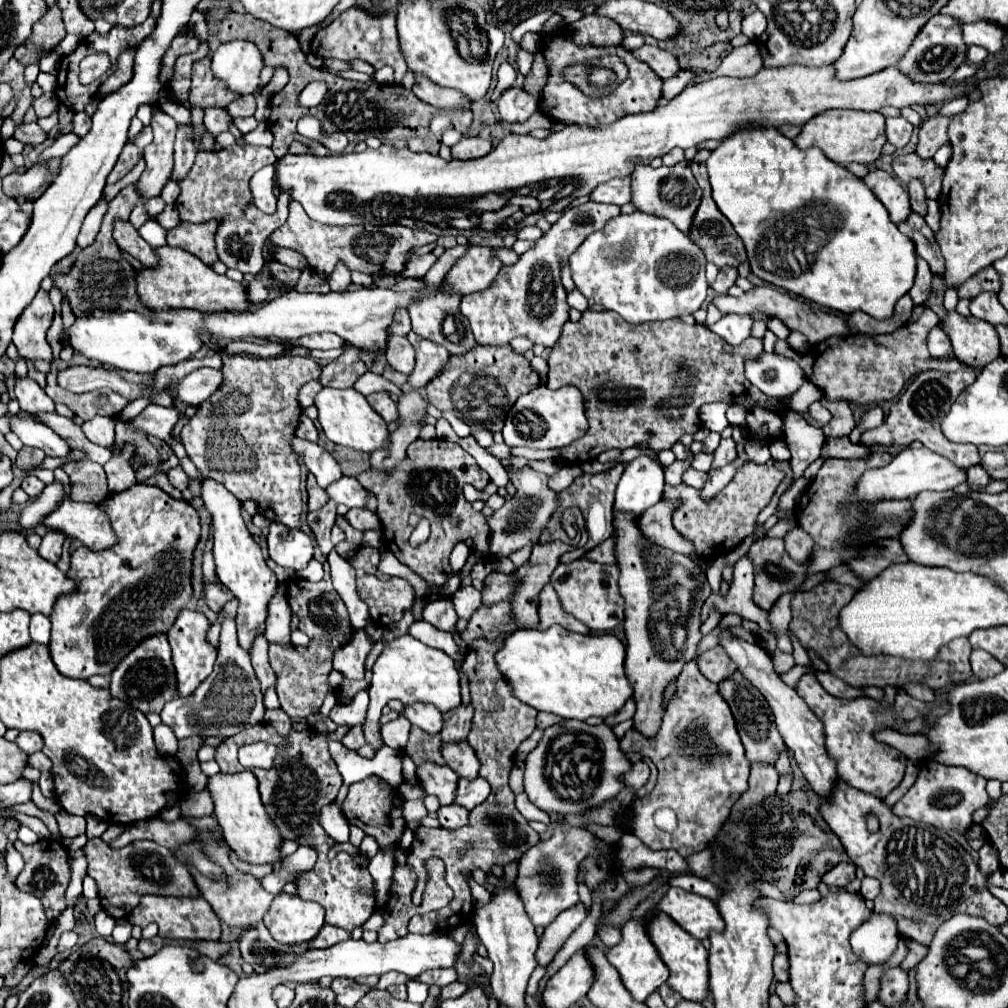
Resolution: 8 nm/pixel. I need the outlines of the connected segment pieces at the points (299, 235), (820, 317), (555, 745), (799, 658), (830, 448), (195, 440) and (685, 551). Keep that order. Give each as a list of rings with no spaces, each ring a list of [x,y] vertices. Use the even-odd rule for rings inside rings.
[[[294,201],[288,207],[290,207],[288,221],[270,235],[270,241],[276,247],[294,249],[300,255],[304,255],[310,269],[314,273],[318,273],[322,279],[330,277],[330,269],[334,269],[338,261],[342,261],[350,271],[362,271],[362,273],[370,273],[370,275],[376,275],[376,273],[402,273],[402,269],[406,267],[406,261],[408,261],[408,253],[414,247],[422,247],[422,245],[434,243],[438,239],[436,235],[432,235],[428,231],[408,229],[408,227],[402,227],[402,225],[330,227],[330,225],[312,221],[304,213],[304,209],[300,209],[300,205],[296,205]]]
[[[756,287],[740,297],[730,297],[730,295],[718,295],[714,299],[716,307],[726,315],[726,313],[748,313],[752,315],[754,311],[762,313],[762,315],[768,315],[768,313],[776,313],[792,331],[800,331],[808,337],[810,343],[820,343],[828,337],[834,337],[834,335],[850,335],[850,331],[846,329],[846,319],[844,317],[838,317],[838,315],[832,315],[832,313],[824,313],[822,309],[816,309],[808,303],[800,303],[796,297],[790,297],[788,291],[778,291],[778,289],[770,289],[770,287]]]
[[[562,721],[560,725],[548,727],[544,731],[542,741],[534,751],[528,753],[526,759],[526,771],[524,771],[524,789],[528,799],[540,807],[546,813],[560,813],[560,815],[576,815],[584,809],[590,809],[598,803],[604,803],[612,797],[616,797],[622,789],[622,773],[626,773],[632,767],[632,763],[622,755],[620,743],[612,729],[606,723],[600,725],[588,725],[584,721]],[[582,759],[590,759],[590,775],[586,783],[580,785],[564,785],[564,775],[568,773],[568,763],[576,763]]]
[[[788,629],[788,634],[794,648],[792,654],[795,663],[798,665],[811,667],[812,665],[810,663],[810,659],[808,657],[806,649],[799,643],[798,639],[792,634],[792,632],[789,629]]]
[[[842,437],[842,439],[836,439],[836,441],[826,439],[822,451],[826,453],[826,457],[840,457],[840,459],[856,459],[856,457],[868,455],[868,447],[852,445],[848,441],[848,437]]]
[[[282,355],[272,359],[256,357],[222,357],[224,381],[220,391],[212,393],[196,411],[192,419],[182,427],[180,441],[186,447],[188,457],[198,467],[198,471],[222,483],[236,499],[242,503],[252,499],[258,503],[258,513],[268,521],[282,523],[290,529],[302,527],[302,495],[300,495],[300,463],[298,455],[292,451],[292,437],[300,419],[298,389],[320,375],[320,365],[314,359],[300,355]]]
[[[662,499],[650,509],[646,509],[640,517],[640,531],[644,533],[646,539],[654,541],[660,547],[672,549],[674,553],[682,555],[696,555],[694,545],[682,537],[674,525],[672,525],[672,513],[680,507],[680,501],[670,501]]]

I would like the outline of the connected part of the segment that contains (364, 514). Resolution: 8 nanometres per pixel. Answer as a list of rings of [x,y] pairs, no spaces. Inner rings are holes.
[[[350,509],[344,519],[354,527],[354,529],[360,529],[360,531],[366,531],[366,529],[374,529],[374,527],[380,527],[380,519],[376,513],[368,511],[368,509]]]

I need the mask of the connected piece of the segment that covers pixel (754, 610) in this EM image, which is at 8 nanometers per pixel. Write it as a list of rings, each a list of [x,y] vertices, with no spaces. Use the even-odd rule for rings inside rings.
[[[742,557],[736,561],[734,565],[734,579],[730,585],[730,591],[726,597],[722,597],[720,593],[712,593],[706,601],[706,605],[702,607],[702,619],[706,621],[710,607],[716,605],[724,615],[726,613],[736,613],[744,619],[750,619],[754,623],[760,625],[762,631],[770,633],[776,637],[776,631],[772,629],[770,621],[768,621],[768,611],[760,609],[754,599],[752,599],[752,589],[754,589],[754,571],[752,571],[752,561],[748,557]]]

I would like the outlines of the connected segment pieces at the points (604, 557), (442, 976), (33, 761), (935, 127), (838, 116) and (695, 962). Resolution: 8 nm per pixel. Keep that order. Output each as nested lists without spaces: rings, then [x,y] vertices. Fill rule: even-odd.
[[[614,537],[602,541],[598,547],[590,549],[588,553],[584,553],[582,559],[596,561],[596,563],[614,563],[616,561],[616,557],[614,557]]]
[[[432,969],[432,971],[424,971],[420,975],[420,981],[426,985],[436,985],[436,987],[446,987],[450,983],[454,983],[458,979],[456,969]]]
[[[38,751],[38,753],[34,753],[34,755],[30,755],[30,757],[28,757],[28,765],[36,767],[36,769],[40,769],[40,771],[48,771],[52,763],[50,763],[50,759],[48,759],[48,757],[44,757],[44,753],[42,753],[42,751]]]
[[[936,113],[928,121],[922,123],[920,137],[918,137],[918,147],[916,147],[918,157],[922,157],[922,159],[934,157],[938,147],[948,141],[948,133],[946,133],[948,131],[948,121],[950,121],[950,117],[942,117],[942,115]]]
[[[832,109],[828,113],[820,113],[820,117],[814,117],[808,121],[808,125],[802,127],[800,137],[796,139],[796,145],[800,149],[808,147],[818,147],[824,151],[824,155],[838,163],[838,165],[848,165],[848,163],[864,163],[870,165],[882,155],[882,147],[886,143],[886,125],[884,125],[884,115],[880,113],[860,113],[860,111],[844,111],[844,109]]]
[[[666,915],[652,917],[652,921],[648,925],[648,933],[650,933],[652,943],[660,951],[660,957],[664,959],[664,963],[670,969],[668,985],[674,991],[678,991],[684,999],[702,1003],[710,993],[710,987],[708,987],[708,951],[704,949],[704,945],[698,939],[694,939],[690,933],[686,933],[680,925],[676,925]]]

